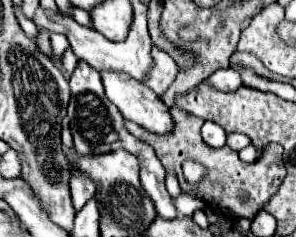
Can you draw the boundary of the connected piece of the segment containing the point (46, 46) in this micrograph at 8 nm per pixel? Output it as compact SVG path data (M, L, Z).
M39 29L37 37L35 37L35 43L37 43L37 49L39 49L41 53L45 53L53 63L59 63L59 61L61 61L61 59L57 59L57 57L53 55L53 47L51 47L49 31L47 31L47 29Z

